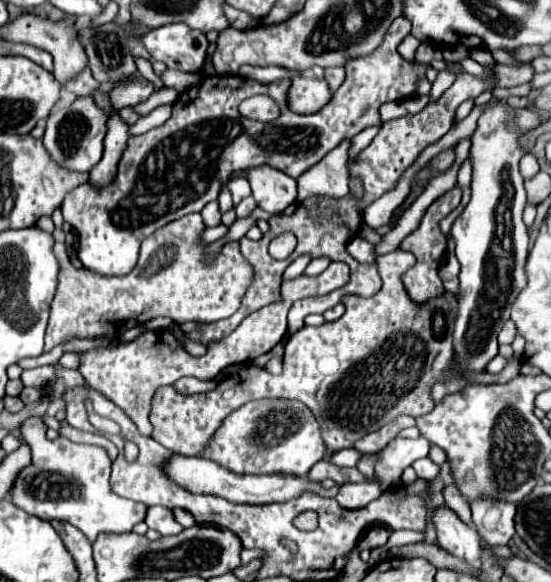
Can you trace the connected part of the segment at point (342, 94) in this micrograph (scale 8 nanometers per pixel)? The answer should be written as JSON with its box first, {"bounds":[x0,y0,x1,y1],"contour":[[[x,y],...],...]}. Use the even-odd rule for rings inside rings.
{"bounds":[63,18,429,276],"contour":[[[395,18],[393,24],[387,30],[387,36],[383,44],[369,56],[349,60],[345,64],[345,82],[343,86],[333,94],[331,102],[323,106],[323,110],[301,116],[293,114],[287,108],[287,90],[289,90],[289,80],[283,78],[283,82],[271,82],[271,86],[263,86],[261,82],[255,82],[251,78],[243,76],[203,76],[203,80],[187,90],[183,90],[173,104],[173,114],[171,118],[141,134],[133,136],[127,142],[127,148],[119,160],[115,180],[103,188],[93,188],[89,182],[83,186],[77,186],[67,194],[63,200],[63,218],[77,230],[79,236],[79,260],[83,262],[85,268],[103,274],[103,276],[123,276],[129,274],[139,258],[139,246],[141,242],[151,236],[157,228],[183,218],[185,214],[191,212],[201,212],[205,204],[217,200],[221,186],[225,180],[235,172],[235,170],[247,170],[255,166],[273,166],[281,172],[285,172],[291,178],[299,178],[305,170],[309,170],[313,164],[317,164],[325,154],[329,154],[333,148],[337,148],[343,140],[351,140],[355,134],[359,134],[367,126],[381,126],[381,116],[379,108],[385,102],[399,102],[417,92],[417,80],[425,78],[425,72],[429,70],[427,64],[419,64],[415,60],[405,60],[399,56],[397,46],[401,40],[411,32],[411,22],[407,18]],[[255,94],[265,94],[271,96],[277,106],[279,106],[279,118],[273,122],[255,122],[247,120],[239,114],[237,106]]]}

